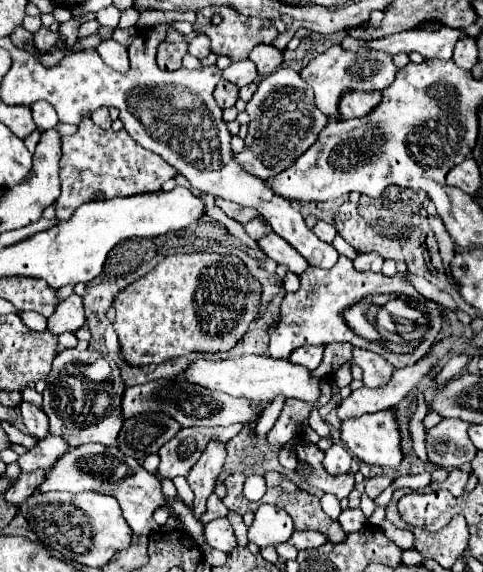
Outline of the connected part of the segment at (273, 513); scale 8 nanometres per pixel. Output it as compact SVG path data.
M263 504L255 512L253 526L249 528L249 540L257 546L277 546L281 542L287 542L293 532L293 520L291 516L287 516L287 512Z

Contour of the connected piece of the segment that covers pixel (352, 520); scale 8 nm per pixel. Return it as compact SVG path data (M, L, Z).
M357 508L357 510L343 510L341 514L339 514L339 518L337 518L337 522L341 524L341 528L343 528L343 532L345 534L351 534L351 532L357 532L357 530L361 530L363 526L365 526L365 522L367 522L367 518L363 518L363 512Z

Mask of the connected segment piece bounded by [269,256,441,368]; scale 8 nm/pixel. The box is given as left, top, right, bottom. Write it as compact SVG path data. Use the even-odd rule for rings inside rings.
M339 256L337 264L333 268L329 268L329 270L321 270L321 268L309 266L301 274L301 288L299 288L299 292L285 294L285 298L281 302L281 316L283 316L283 320L279 320L279 328L275 328L275 332L269 332L269 336L271 336L269 358L275 358L275 360L289 358L289 354L295 348L301 348L301 346L307 346L307 344L315 344L315 346L323 344L325 346L325 344L331 344L331 342L349 342L353 346L367 348L367 350L373 350L373 352L385 356L385 360L393 368L405 368L405 366L411 366L411 364L419 362L427 354L427 350L433 346L435 336L441 330L439 306L433 300L427 300L419 292L415 292L415 288L407 280L403 280L401 274L397 274L393 278L387 278L383 274L357 272L353 268L353 262L347 256ZM375 294L397 294L397 296L407 296L407 298L413 298L413 300L425 304L427 314L429 314L429 328L427 328L421 344L411 354L391 354L379 342L369 342L369 340L363 340L361 336L357 336L347 326L347 322L343 320L343 312L349 306L361 302L363 298L371 298Z

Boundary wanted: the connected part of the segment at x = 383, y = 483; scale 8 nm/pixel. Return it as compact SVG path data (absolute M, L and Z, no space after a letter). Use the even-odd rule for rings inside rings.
M373 476L373 478L367 478L365 480L365 494L371 500L375 500L391 482L393 482L393 478L389 478L389 476Z

